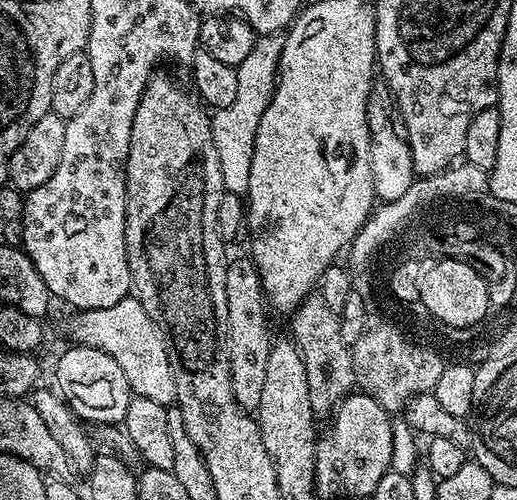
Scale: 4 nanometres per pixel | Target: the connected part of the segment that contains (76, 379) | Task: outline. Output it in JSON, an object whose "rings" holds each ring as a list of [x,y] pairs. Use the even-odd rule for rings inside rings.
{"rings":[[[83,344],[67,349],[54,368],[54,376],[58,379],[56,388],[62,399],[83,422],[91,420],[94,426],[121,425],[125,421],[132,393],[128,386],[128,378],[124,378],[124,370],[120,370],[116,358],[108,358],[104,350],[96,350]]]}

